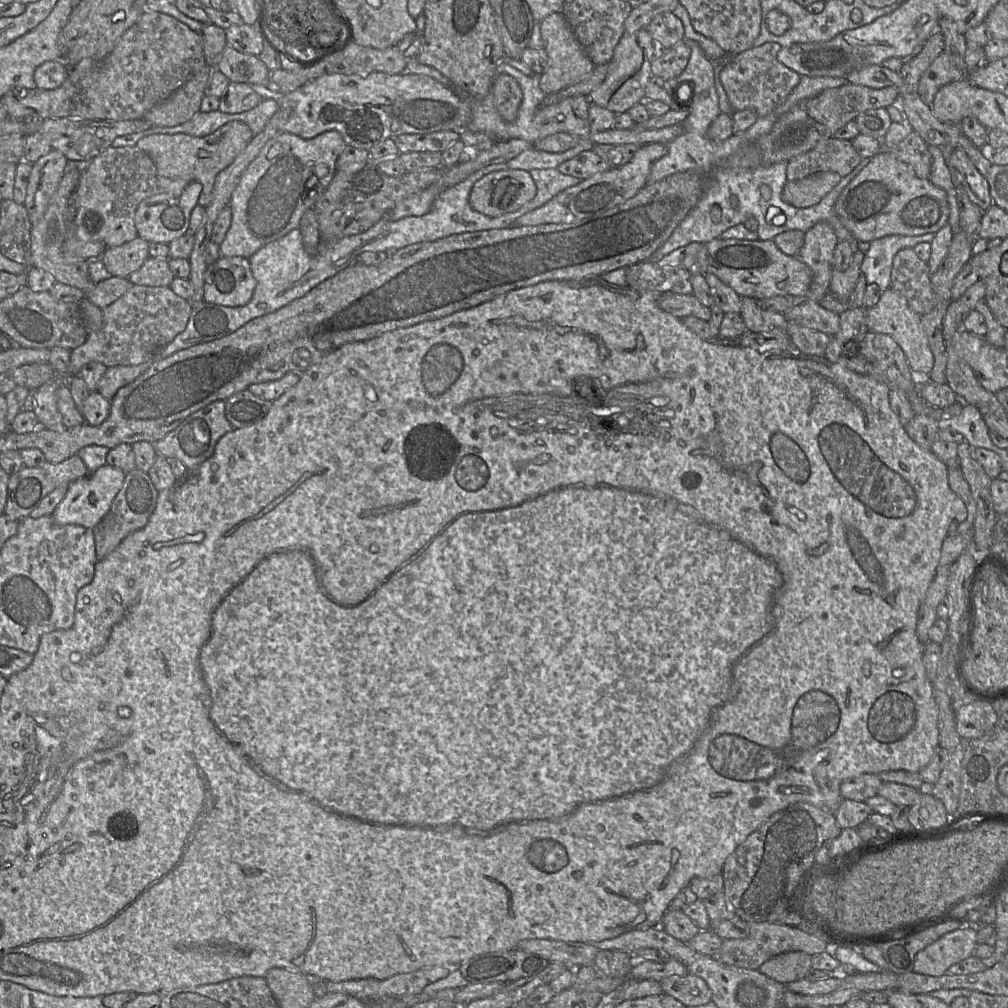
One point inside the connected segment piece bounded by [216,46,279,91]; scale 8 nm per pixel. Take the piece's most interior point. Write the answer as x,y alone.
242,68

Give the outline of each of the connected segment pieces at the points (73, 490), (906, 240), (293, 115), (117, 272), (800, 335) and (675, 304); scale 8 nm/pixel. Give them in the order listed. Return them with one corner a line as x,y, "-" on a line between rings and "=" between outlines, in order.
105,464
87,476
73,481
52,514
54,521
59,525
76,524
93,529
108,513
124,479
125,473
122,470
=
935,234
919,236
885,236
869,243
860,267
867,285
877,284
881,292
891,287
891,271
895,255
902,249
914,248
917,244
931,243
=
373,72
368,75
324,75
280,96
279,108
280,132
312,139
335,130
347,145
368,152
378,143
401,134
460,131
471,120
469,99
421,74
=
137,237
119,247
108,247
100,259
112,276
127,278
149,257
149,242
=
788,322
787,333
792,346
800,353
824,358
830,335
793,322
=
661,294
657,304
662,310
679,319
695,316
709,322
711,318
710,308
702,304
693,294

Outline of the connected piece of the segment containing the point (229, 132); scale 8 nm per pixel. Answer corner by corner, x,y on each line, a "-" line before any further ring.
230,121
218,130
203,137
184,133
152,134
141,138
136,147
145,152
154,162
158,173
166,178
183,178
202,185
198,205
206,207
212,200
217,175
227,168
243,152
253,137
250,127
241,121

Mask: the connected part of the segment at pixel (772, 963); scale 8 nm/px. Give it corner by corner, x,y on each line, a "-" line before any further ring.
801,951
785,952
765,961
758,970
777,982
788,984
805,979
812,969
811,958
811,955

